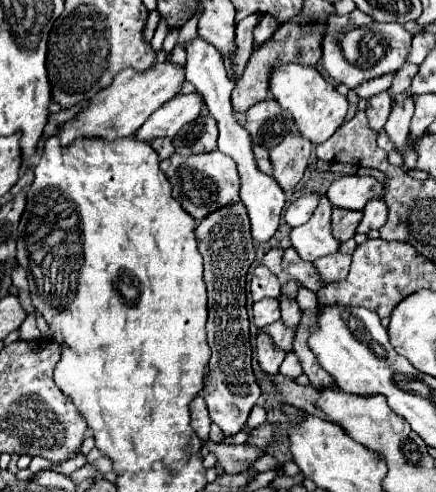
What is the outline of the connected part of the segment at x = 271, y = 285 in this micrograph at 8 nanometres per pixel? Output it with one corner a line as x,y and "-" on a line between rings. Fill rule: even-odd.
256,266
254,274
252,274
252,282
250,282
250,292
252,292
254,302
258,302
262,298
278,298
280,282
266,266

